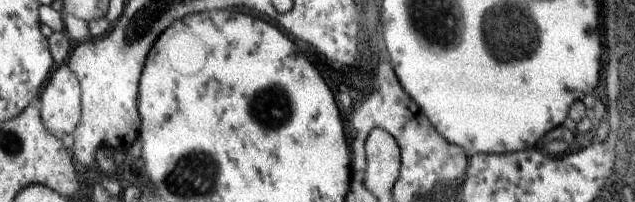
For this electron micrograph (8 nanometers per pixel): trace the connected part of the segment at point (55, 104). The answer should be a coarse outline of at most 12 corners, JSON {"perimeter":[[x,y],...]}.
{"perimeter":[[65,61],[40,97],[41,121],[61,139],[82,114],[79,78]]}

